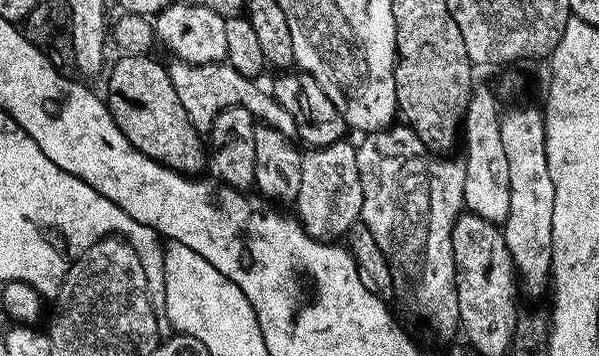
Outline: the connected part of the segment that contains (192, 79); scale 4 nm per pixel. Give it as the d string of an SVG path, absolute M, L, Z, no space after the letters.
M170 60L167 68L169 78L175 87L175 95L179 95L179 103L183 103L183 111L187 111L187 119L194 125L197 132L205 135L213 126L213 120L222 109L231 105L242 105L253 113L258 122L275 127L285 137L297 137L295 119L277 100L272 92L257 89L256 80L239 75L239 71L232 69L228 63L214 63L211 65L192 65L186 61Z

